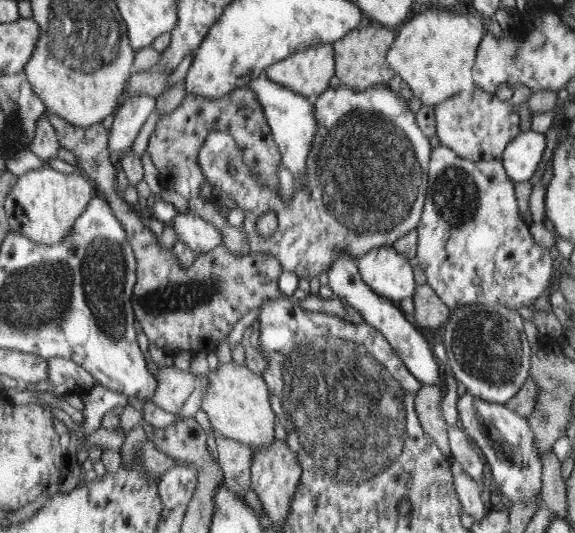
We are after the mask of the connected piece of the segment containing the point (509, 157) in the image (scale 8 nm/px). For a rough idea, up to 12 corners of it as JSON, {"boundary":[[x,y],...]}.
{"boundary":[[530,130],[500,159],[514,184],[529,181],[551,146]]}

